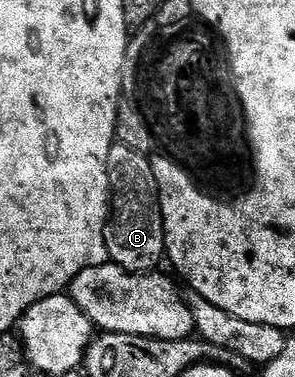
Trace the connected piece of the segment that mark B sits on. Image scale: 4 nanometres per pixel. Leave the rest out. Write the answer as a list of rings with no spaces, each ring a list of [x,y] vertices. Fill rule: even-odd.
[[[116,144],[109,152],[107,175],[111,185],[111,209],[105,228],[108,259],[129,274],[158,271],[167,245],[157,176],[153,176],[151,158],[141,152],[133,152],[133,148],[128,146]]]

